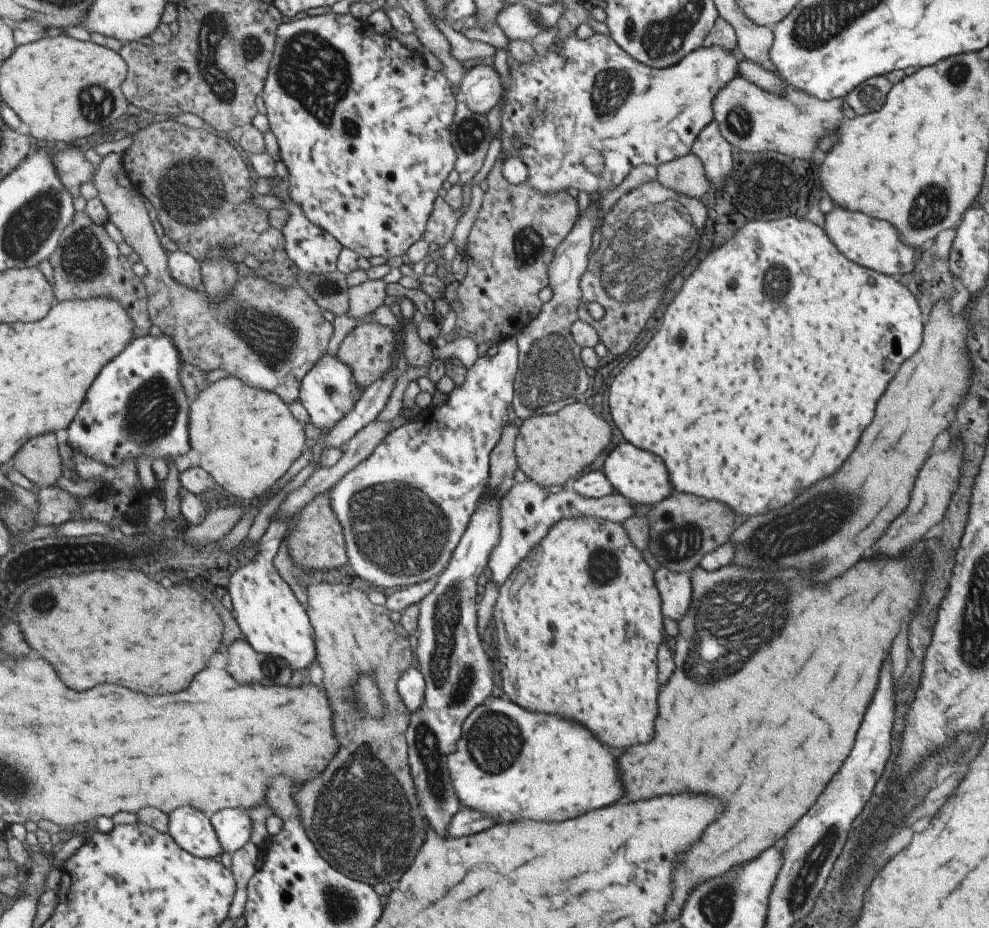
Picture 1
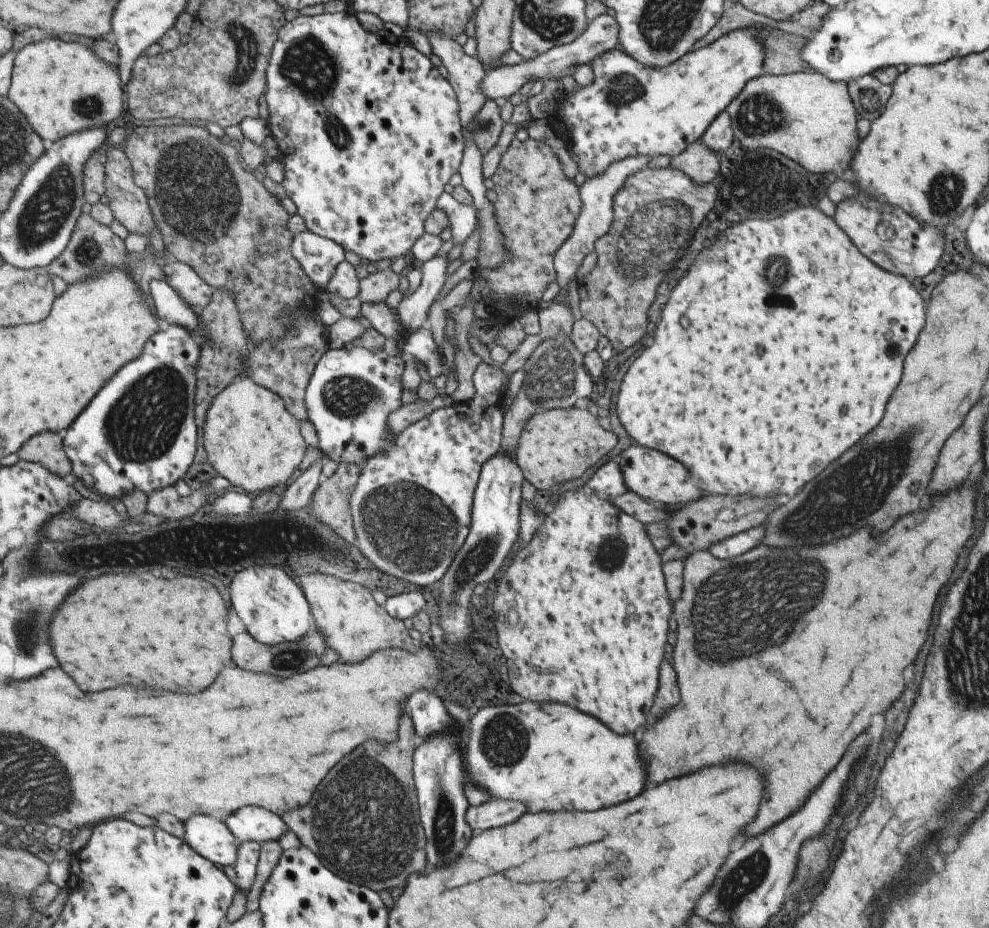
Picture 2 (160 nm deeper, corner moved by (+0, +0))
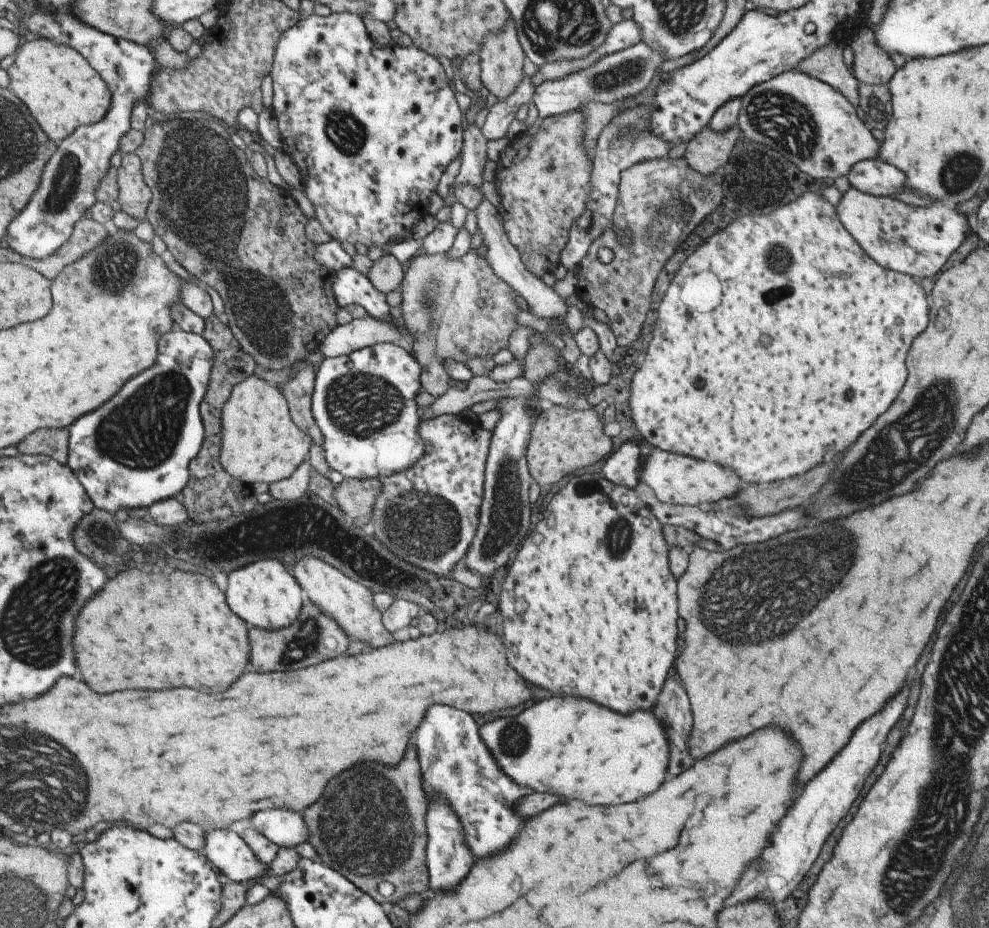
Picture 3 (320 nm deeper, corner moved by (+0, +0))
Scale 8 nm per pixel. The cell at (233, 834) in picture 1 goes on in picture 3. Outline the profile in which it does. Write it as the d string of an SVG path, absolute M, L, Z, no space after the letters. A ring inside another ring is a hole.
M291 809L259 811L251 818L250 825L280 847L299 846L310 840L308 822L304 813L299 811Z

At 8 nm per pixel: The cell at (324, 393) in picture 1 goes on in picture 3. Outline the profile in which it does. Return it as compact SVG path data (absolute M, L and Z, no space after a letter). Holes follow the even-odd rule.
M392 343L376 344L372 347L367 347L347 356L340 356L334 358L324 357L316 372L316 388L312 398L312 411L314 412L317 424L323 431L326 444L323 446L326 452L328 463L333 469L339 471L345 476L358 479L377 479L396 475L397 473L405 472L411 465L415 465L421 457L424 456L424 442L421 440L419 433L420 426L420 410L415 402L415 397L421 395L422 386L420 385L420 374L423 368L416 358L409 353L403 346L397 346Z

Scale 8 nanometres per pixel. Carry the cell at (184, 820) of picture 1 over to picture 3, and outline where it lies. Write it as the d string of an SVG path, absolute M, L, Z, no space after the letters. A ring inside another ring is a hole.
M230 829L209 830L203 852L231 881L246 883L270 871L269 863L261 861L249 843Z

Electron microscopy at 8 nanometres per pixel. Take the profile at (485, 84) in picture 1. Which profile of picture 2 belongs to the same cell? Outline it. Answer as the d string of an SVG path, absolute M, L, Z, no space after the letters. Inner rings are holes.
M609 14L597 16L588 22L581 36L578 36L569 44L559 45L535 58L528 59L527 61L522 60L516 65L501 65L497 68L487 70L481 83L482 91L486 96L486 100L507 100L525 82L529 82L529 80L542 82L543 80L547 80L547 78L555 80L561 78L561 76L571 76L573 70L579 64L589 64L593 59L599 58L604 52L615 49L615 46L619 43L618 24L614 21L614 18L609 16Z

